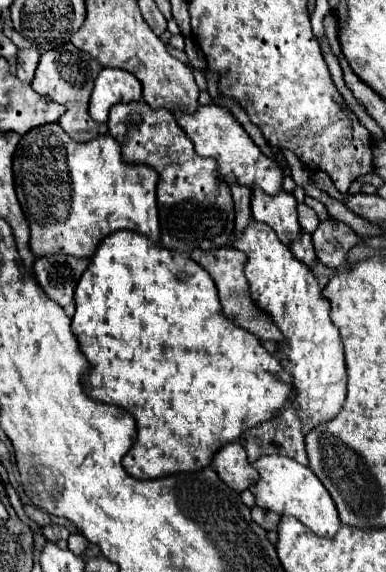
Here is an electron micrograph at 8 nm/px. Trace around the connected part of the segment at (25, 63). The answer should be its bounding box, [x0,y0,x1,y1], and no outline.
[16,49,40,83]

